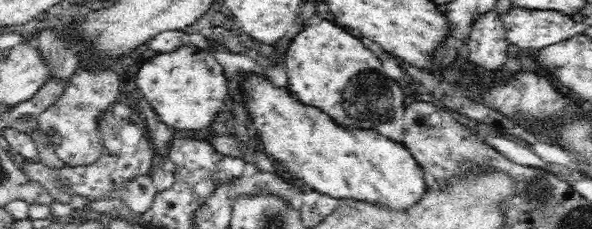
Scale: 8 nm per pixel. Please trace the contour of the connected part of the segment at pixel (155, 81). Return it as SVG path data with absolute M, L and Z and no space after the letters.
M182 46L180 50L170 52L170 54L151 55L144 66L138 70L138 74L134 78L134 86L136 86L136 94L148 102L150 108L158 116L157 119L170 132L188 132L188 130L207 132L209 131L208 126L218 116L218 112L222 108L222 98L226 94L226 82L224 82L222 72L222 68L212 58L212 54L200 52L190 46Z

